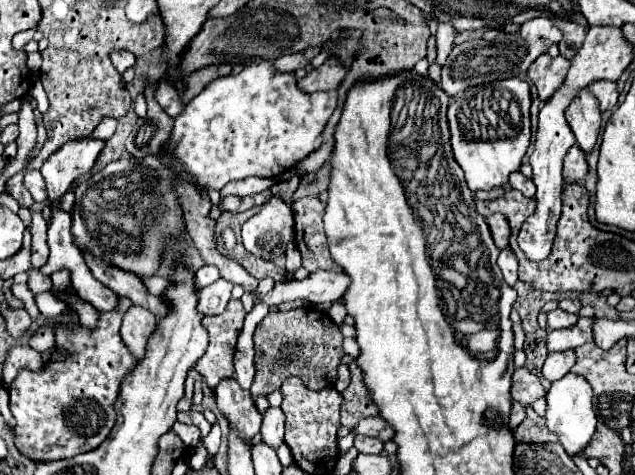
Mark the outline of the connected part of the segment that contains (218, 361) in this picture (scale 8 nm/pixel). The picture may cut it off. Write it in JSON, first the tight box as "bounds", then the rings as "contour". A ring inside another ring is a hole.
{"bounds":[195,300,245,390],"contour":[[[229,300],[223,314],[203,318],[203,326],[209,332],[209,346],[203,358],[195,364],[195,370],[203,376],[211,390],[215,390],[219,380],[233,376],[235,342],[237,332],[243,328],[245,314],[241,300]]]}

